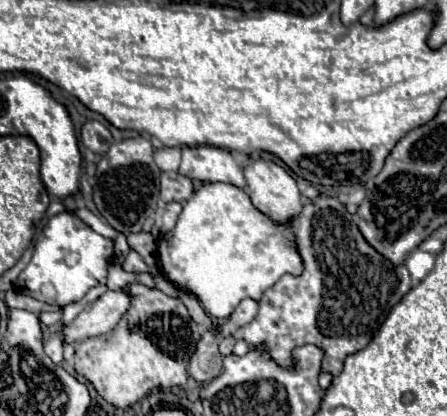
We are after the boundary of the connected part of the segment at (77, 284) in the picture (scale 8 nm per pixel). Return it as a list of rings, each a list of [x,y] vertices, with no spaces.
[[[59,213],[49,219],[35,243],[29,265],[19,273],[15,289],[47,305],[71,305],[85,297],[97,285],[105,285],[109,259],[113,261],[113,241],[95,233],[71,213]]]

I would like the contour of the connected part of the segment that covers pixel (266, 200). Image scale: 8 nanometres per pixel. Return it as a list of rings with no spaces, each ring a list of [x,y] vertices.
[[[257,159],[251,167],[245,167],[245,179],[247,179],[247,189],[245,193],[249,195],[251,203],[261,211],[265,213],[267,217],[271,217],[275,223],[281,223],[281,225],[289,225],[293,223],[299,213],[303,211],[303,205],[301,205],[301,193],[297,189],[297,183],[295,179],[283,169],[279,167],[277,163],[273,161],[263,161],[263,159]]]

